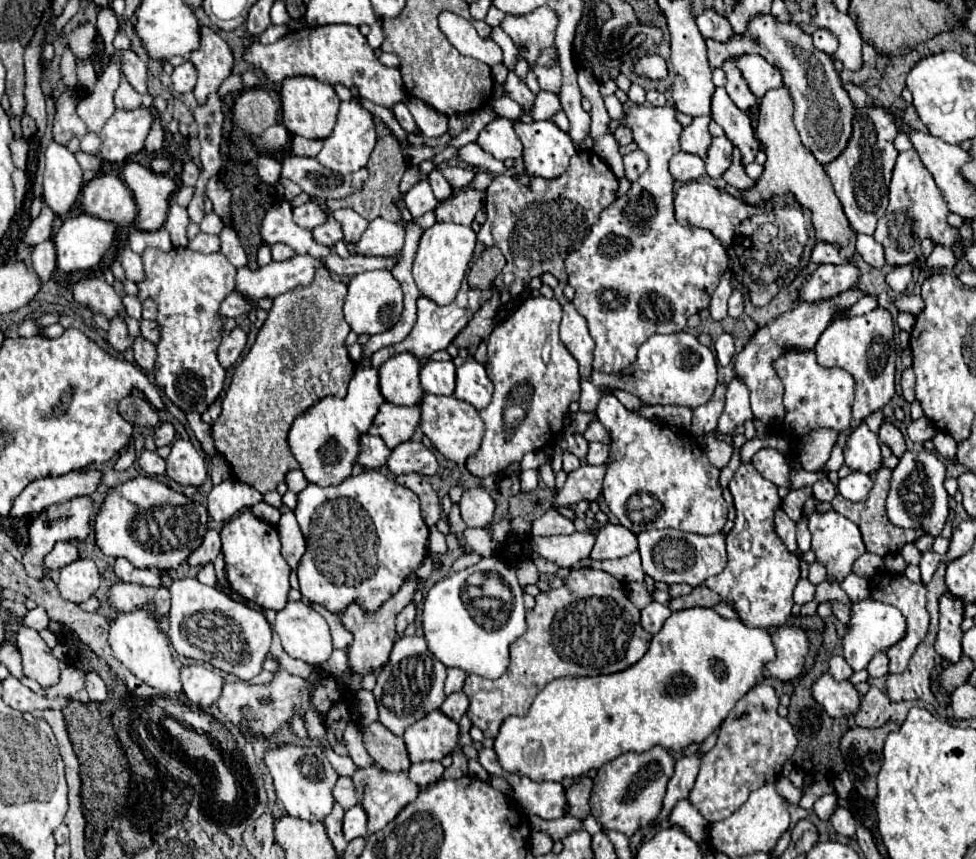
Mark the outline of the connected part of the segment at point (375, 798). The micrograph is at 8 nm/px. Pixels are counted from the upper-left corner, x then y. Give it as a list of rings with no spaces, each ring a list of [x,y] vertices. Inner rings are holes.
[[[379,767],[357,769],[351,779],[365,793],[361,805],[369,817],[369,833],[381,831],[419,793],[419,787],[405,773],[389,773]]]

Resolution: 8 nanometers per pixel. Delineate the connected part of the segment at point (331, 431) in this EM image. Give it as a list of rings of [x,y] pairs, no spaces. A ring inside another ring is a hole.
[[[409,223],[405,227],[405,245],[401,249],[401,261],[397,263],[397,267],[391,271],[395,275],[395,279],[403,285],[403,293],[405,293],[405,309],[401,313],[401,319],[395,323],[395,327],[391,327],[389,331],[383,331],[381,335],[371,335],[367,345],[363,347],[363,355],[361,355],[361,361],[357,365],[357,371],[349,383],[349,391],[345,397],[335,397],[335,395],[329,395],[329,397],[323,397],[319,399],[317,403],[313,403],[307,411],[303,411],[291,425],[289,429],[289,437],[287,437],[287,443],[289,443],[289,449],[293,453],[293,457],[297,459],[301,471],[305,473],[307,481],[309,483],[315,483],[315,485],[337,485],[341,483],[343,479],[347,479],[351,475],[351,469],[357,461],[357,455],[361,453],[361,437],[369,431],[369,427],[373,425],[373,419],[379,411],[379,405],[385,401],[381,391],[379,391],[379,381],[377,381],[377,369],[371,367],[371,355],[375,351],[379,351],[381,347],[385,345],[393,345],[393,343],[399,343],[403,341],[409,331],[413,329],[415,325],[415,319],[417,319],[417,307],[415,307],[415,301],[419,299],[419,289],[417,285],[413,283],[413,277],[411,277],[411,263],[413,263],[413,257],[415,257],[415,251],[417,251],[417,243],[419,243],[419,237],[421,237],[421,229],[415,227],[413,223]]]

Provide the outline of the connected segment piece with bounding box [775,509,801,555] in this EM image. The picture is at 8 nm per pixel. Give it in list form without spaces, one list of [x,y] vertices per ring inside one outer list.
[[[777,509],[777,515],[775,515],[775,529],[777,529],[777,535],[783,539],[783,543],[787,545],[787,549],[795,555],[801,555],[797,543],[795,543],[795,523],[785,515],[783,509]]]

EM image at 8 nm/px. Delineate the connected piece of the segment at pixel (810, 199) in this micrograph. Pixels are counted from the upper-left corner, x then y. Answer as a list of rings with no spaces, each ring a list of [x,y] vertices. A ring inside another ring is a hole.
[[[779,87],[779,89],[765,93],[765,97],[761,99],[761,105],[759,105],[759,119],[757,119],[755,135],[761,141],[761,145],[765,147],[767,161],[765,161],[763,175],[755,181],[755,185],[741,191],[743,199],[747,203],[761,205],[773,193],[783,195],[783,193],[791,191],[795,195],[795,201],[801,207],[807,207],[811,211],[811,221],[813,221],[817,239],[825,239],[833,245],[845,245],[851,235],[849,221],[843,213],[843,207],[833,191],[831,179],[827,177],[823,165],[817,163],[817,159],[813,159],[813,153],[809,149],[805,149],[805,145],[801,143],[801,137],[797,135],[797,129],[793,125],[793,99],[791,99],[787,87]]]

